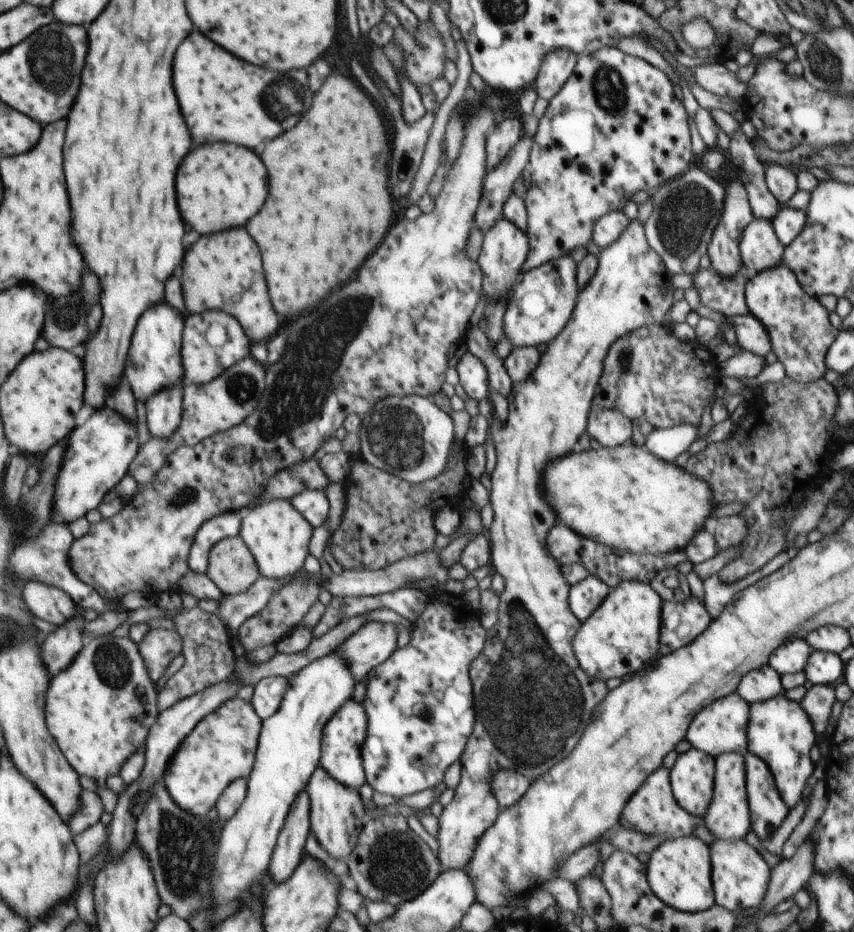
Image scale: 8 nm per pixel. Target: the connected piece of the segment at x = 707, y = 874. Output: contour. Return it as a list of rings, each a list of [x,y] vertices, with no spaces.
[[[683,836],[668,839],[650,853],[647,881],[652,892],[668,906],[682,912],[695,913],[715,905],[709,845],[701,838]]]

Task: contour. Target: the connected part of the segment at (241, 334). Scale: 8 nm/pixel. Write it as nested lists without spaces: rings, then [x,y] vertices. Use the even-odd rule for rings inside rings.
[[[209,310],[200,314],[190,314],[186,318],[182,342],[184,381],[199,385],[211,383],[212,380],[218,379],[224,370],[234,366],[239,360],[250,357],[251,346],[252,342],[246,336],[242,325],[231,313]]]

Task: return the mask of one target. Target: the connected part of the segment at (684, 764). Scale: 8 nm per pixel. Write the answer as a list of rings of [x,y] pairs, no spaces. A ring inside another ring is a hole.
[[[691,747],[678,756],[670,782],[676,802],[686,812],[704,818],[713,797],[715,758]]]

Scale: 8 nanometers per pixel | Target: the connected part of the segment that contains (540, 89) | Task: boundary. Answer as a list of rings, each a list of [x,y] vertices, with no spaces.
[[[557,48],[547,52],[542,59],[534,86],[540,98],[549,101],[571,78],[578,55],[569,48]]]

